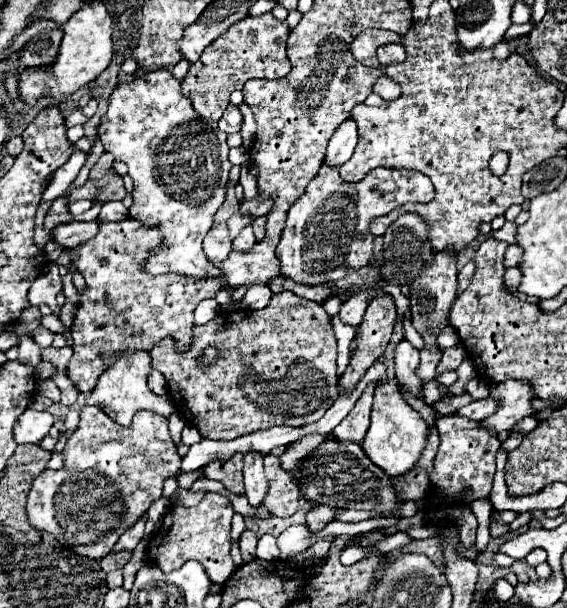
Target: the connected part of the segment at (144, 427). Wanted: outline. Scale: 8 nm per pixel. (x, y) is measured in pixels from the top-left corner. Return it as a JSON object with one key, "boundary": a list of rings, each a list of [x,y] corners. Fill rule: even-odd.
{"boundary":[[[82,407],[80,425],[66,441],[64,455],[66,463],[60,471],[44,471],[32,483],[28,521],[90,559],[102,559],[112,551],[120,535],[160,499],[164,481],[178,473],[182,461],[170,437],[168,421],[160,415],[140,411],[130,427],[122,427],[100,407]],[[102,505],[112,505],[108,507],[112,513],[100,513]],[[104,517],[110,521],[104,521]]]}

